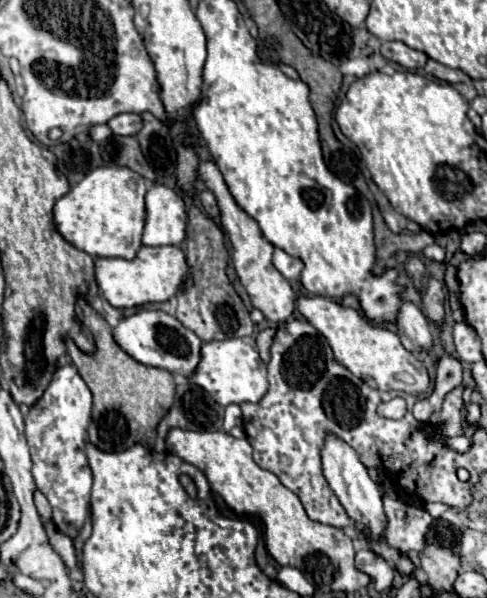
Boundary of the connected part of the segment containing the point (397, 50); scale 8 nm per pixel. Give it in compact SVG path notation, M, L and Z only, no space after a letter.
M382 42L382 56L386 56L388 60L392 60L408 70L424 68L426 60L428 60L428 56L424 52L412 50L402 42Z

